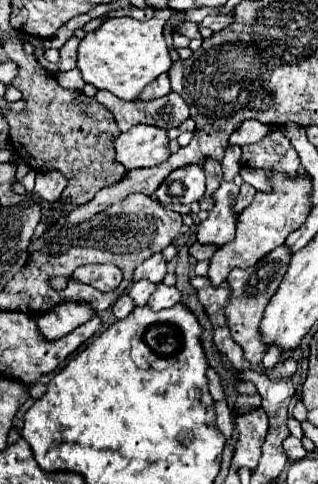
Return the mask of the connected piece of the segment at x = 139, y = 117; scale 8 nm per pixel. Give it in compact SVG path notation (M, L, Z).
M98 90L96 100L112 110L116 124L122 132L130 130L136 124L154 124L168 130L172 126L182 124L190 116L186 102L176 92L170 92L168 96L148 102L146 100L124 102L106 90Z

